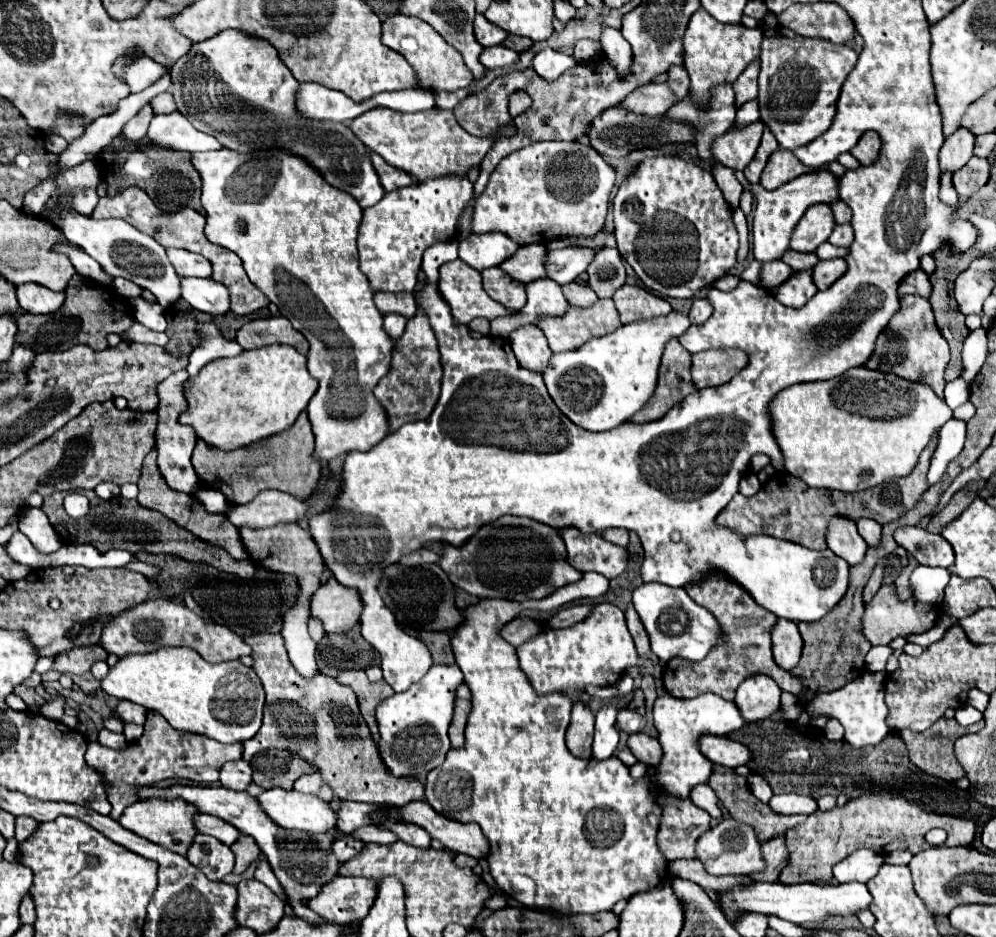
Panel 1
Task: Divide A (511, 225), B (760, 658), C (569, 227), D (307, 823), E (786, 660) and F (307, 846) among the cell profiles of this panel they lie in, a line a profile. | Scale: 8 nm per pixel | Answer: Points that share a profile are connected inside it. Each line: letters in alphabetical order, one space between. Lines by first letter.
A C
B
D
E
F

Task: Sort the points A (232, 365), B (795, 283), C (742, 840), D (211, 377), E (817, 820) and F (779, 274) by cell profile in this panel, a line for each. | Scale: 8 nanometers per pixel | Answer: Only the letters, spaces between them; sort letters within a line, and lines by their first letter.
A D
B
C
E
F

